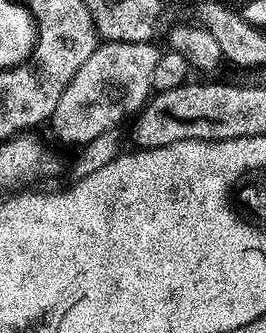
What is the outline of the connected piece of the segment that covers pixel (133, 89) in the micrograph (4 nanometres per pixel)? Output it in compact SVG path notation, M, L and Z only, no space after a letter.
M141 41L100 42L93 54L89 56L89 61L85 61L85 65L81 65L81 69L73 73L73 79L65 86L65 93L61 93L61 101L57 101L57 109L51 114L49 125L55 129L58 137L65 143L84 145L93 141L105 130L113 130L120 126L123 123L122 119L130 120L132 116L142 111L152 94L155 66L161 62L161 51L158 51L155 46L154 42L142 43Z

